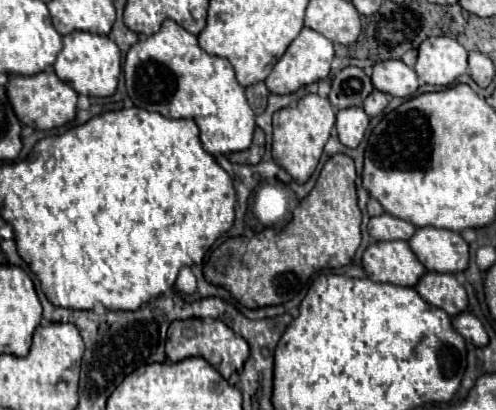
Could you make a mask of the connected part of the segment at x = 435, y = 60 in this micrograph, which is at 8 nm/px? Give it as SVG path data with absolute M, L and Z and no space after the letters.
M429 37L419 45L419 57L415 63L415 71L419 75L419 79L423 79L429 85L437 85L437 87L447 87L451 85L459 75L467 73L467 51L463 49L463 45L459 45L455 39L451 37Z

